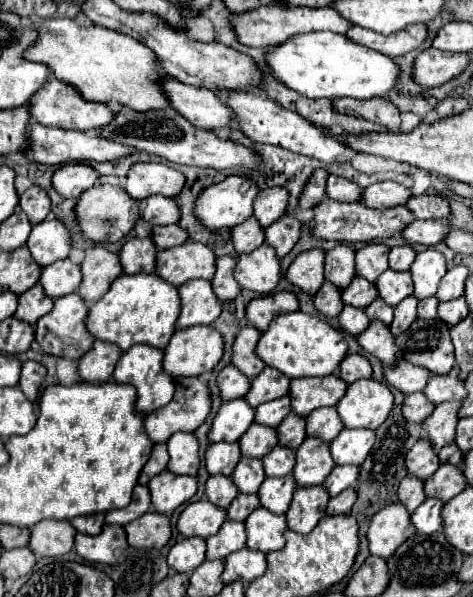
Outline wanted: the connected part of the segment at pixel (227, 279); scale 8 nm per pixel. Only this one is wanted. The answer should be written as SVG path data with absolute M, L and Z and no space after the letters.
M224 255L224 257L218 257L216 261L216 275L212 279L212 287L220 301L232 301L242 291L238 281L234 279L234 267L236 267L236 257Z

